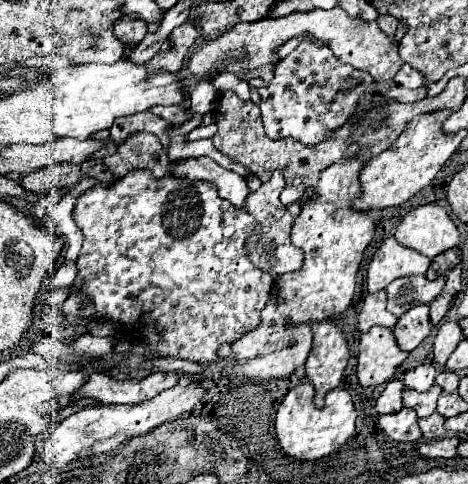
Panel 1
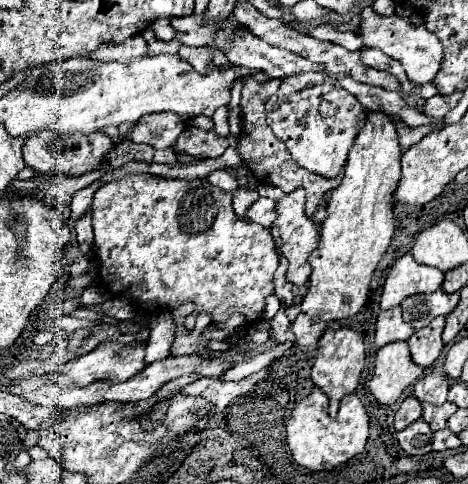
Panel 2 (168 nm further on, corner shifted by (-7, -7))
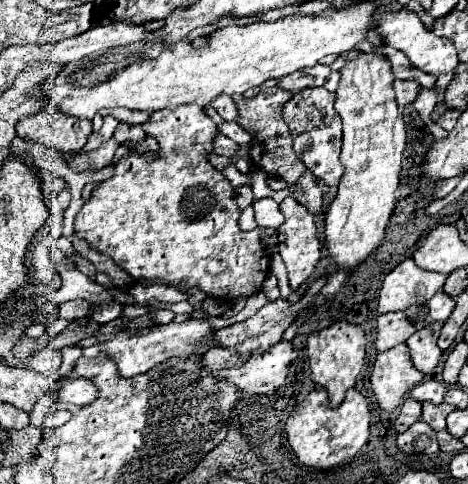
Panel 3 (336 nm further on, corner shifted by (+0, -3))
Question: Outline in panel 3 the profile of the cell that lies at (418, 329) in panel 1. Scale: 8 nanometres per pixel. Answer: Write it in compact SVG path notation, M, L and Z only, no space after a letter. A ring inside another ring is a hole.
M429 324L429 326L421 328L419 332L415 332L407 340L415 368L423 374L429 374L429 376L435 374L435 368L437 368L441 354L443 354L441 348L437 346L437 338L439 338L441 328L443 328L443 324Z

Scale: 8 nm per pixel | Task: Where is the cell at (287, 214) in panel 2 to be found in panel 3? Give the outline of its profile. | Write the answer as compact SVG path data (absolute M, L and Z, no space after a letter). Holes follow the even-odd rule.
M285 198L281 202L281 212L285 216L285 222L279 228L279 254L281 254L281 258L287 266L289 284L291 284L293 290L297 290L303 282L307 282L313 268L321 260L321 242L317 238L315 216L305 206L301 206L295 198Z

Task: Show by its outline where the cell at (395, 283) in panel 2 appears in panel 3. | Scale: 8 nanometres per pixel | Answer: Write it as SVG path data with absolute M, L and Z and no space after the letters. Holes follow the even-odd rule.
M411 258L401 262L383 280L379 296L379 314L407 310L415 304L425 304L437 292L441 292L447 276L421 270Z

